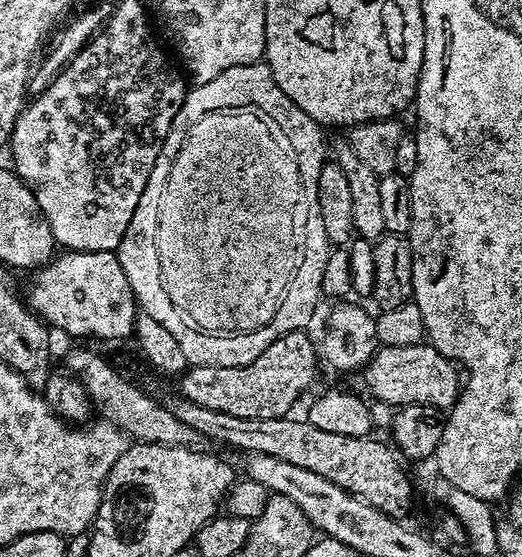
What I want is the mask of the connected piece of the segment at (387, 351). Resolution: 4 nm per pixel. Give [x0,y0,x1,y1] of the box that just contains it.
[363,342,459,410]

